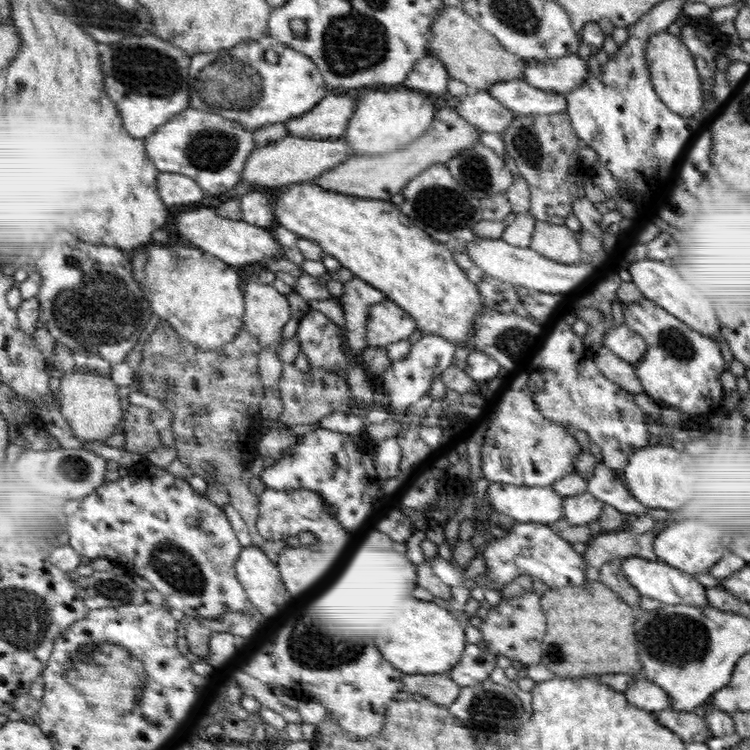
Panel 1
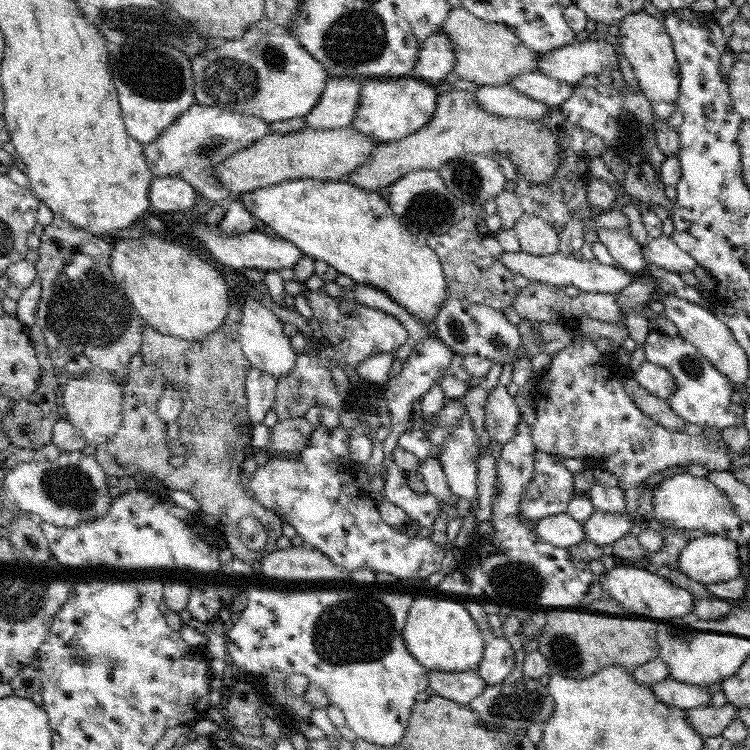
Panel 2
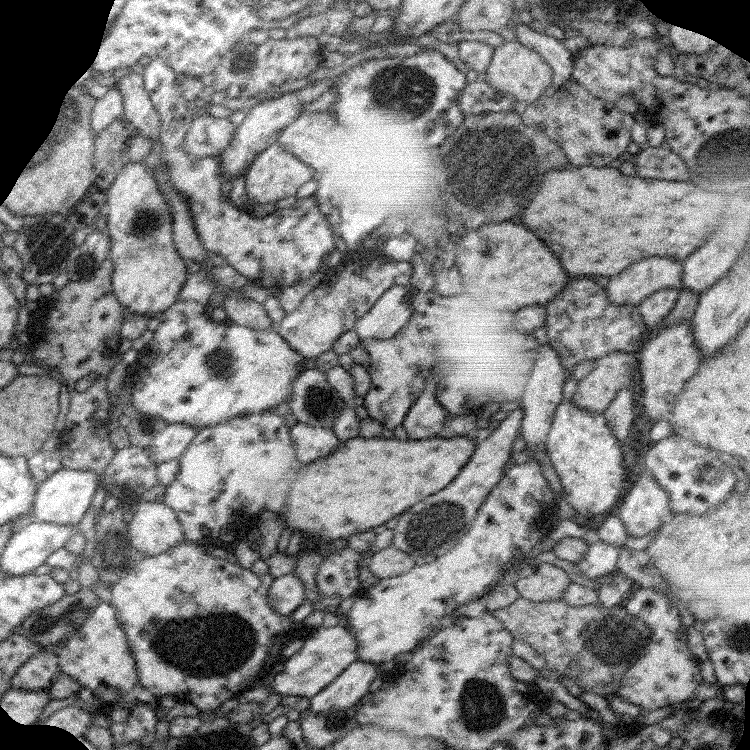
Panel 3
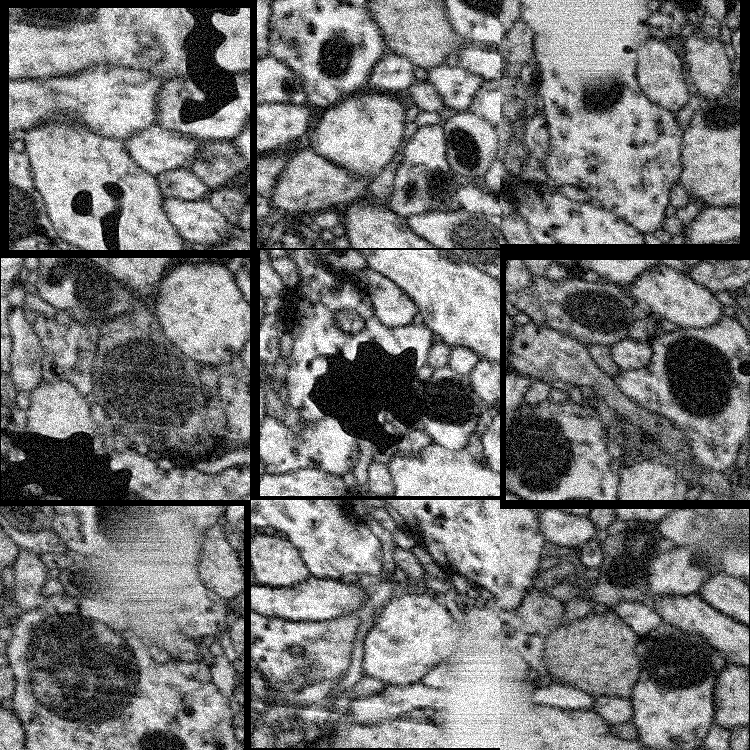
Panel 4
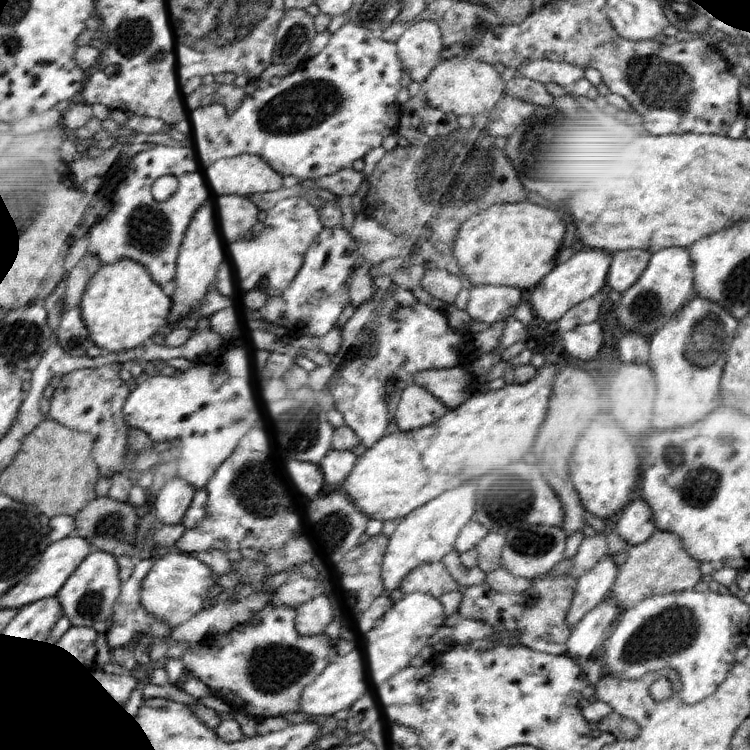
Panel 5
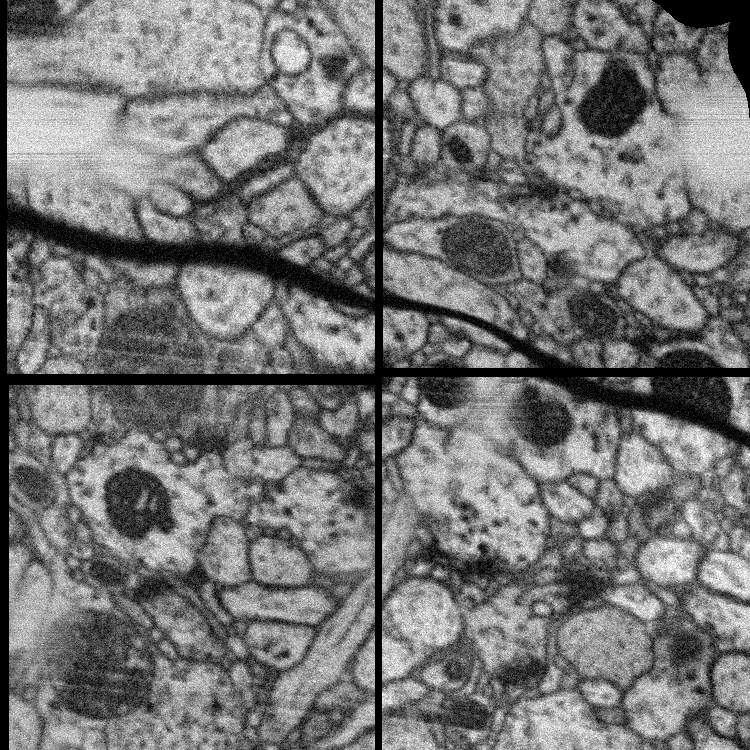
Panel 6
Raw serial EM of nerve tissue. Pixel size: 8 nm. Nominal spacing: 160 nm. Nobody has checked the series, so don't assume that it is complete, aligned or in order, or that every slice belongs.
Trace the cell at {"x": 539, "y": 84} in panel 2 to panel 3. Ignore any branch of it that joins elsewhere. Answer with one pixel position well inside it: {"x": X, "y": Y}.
{"x": 600, "y": 558}

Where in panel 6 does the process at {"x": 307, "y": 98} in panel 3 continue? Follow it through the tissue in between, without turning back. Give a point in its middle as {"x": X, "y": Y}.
{"x": 309, "y": 606}

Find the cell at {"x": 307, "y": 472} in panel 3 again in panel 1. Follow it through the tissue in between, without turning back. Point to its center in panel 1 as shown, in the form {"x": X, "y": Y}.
{"x": 374, "y": 238}

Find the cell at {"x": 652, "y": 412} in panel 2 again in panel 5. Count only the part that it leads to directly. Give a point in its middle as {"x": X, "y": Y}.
{"x": 298, "y": 590}

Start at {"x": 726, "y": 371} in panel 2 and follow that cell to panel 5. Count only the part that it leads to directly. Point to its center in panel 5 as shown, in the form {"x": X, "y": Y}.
{"x": 341, "y": 685}

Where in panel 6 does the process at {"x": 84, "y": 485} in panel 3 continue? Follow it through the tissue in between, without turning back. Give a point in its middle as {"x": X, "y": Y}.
{"x": 667, "y": 561}

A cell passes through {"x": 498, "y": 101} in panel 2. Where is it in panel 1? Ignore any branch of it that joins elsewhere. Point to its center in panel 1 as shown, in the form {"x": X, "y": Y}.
{"x": 480, "y": 108}

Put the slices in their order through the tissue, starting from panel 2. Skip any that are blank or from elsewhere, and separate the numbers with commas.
2, 1, 5, 4, 6, 3

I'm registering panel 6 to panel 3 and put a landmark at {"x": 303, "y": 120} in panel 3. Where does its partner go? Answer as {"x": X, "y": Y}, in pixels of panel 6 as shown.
{"x": 206, "y": 568}

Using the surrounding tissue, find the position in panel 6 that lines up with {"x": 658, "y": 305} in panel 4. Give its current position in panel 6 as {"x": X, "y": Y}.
{"x": 654, "y": 313}

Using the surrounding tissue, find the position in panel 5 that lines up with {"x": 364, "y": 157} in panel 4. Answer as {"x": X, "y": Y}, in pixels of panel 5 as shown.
{"x": 572, "y": 446}

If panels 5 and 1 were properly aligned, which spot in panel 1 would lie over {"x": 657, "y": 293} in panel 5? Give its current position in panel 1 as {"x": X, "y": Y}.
{"x": 188, "y": 149}

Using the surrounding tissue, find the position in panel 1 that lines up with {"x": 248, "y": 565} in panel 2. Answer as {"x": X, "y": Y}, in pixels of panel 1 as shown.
{"x": 269, "y": 558}

